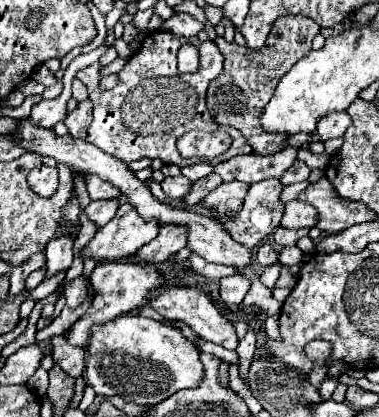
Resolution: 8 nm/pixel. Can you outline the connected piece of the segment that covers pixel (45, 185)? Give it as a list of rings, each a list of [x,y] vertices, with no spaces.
[[[46,165],[36,167],[28,173],[28,183],[40,197],[50,197],[58,187],[58,171],[56,167],[46,167]]]

